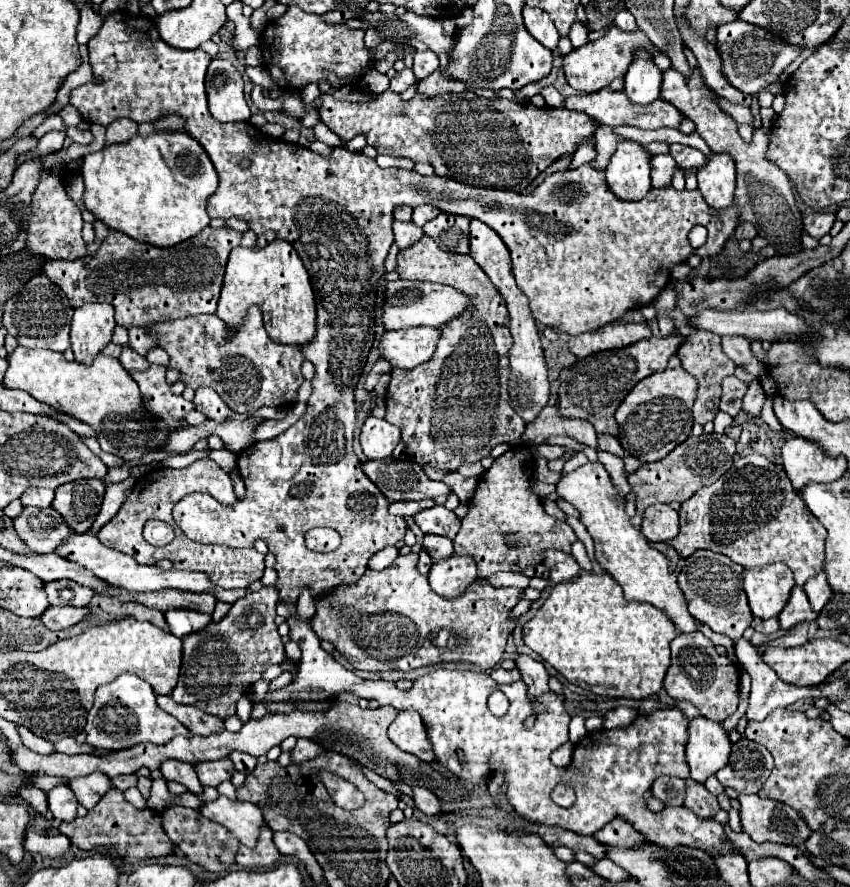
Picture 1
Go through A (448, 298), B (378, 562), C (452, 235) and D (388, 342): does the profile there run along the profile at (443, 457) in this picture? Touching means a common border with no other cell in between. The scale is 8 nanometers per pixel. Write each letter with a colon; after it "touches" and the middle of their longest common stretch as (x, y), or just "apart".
A: touches (448, 285)
B: apart
C: touches (442, 248)
D: touches (424, 362)

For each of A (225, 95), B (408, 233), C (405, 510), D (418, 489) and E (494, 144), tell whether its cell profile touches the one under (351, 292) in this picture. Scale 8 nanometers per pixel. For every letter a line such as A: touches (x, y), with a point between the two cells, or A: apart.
A: touches (207, 101)
B: touches (392, 231)
C: touches (394, 514)
D: touches (374, 483)
E: touches (476, 186)

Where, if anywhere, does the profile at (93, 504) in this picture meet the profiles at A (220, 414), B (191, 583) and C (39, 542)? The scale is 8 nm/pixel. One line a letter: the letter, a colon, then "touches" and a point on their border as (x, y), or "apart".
A: apart
B: touches (82, 533)
C: touches (63, 519)

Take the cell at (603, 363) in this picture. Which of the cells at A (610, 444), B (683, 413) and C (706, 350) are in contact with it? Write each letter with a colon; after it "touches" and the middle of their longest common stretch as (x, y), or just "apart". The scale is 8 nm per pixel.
A: touches (607, 432)
B: touches (633, 388)
C: touches (679, 345)

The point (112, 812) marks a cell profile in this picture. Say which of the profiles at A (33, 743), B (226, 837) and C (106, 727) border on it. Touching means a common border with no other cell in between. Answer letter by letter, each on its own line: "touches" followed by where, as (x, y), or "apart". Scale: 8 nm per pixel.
A: apart
B: touches (165, 833)
C: apart

